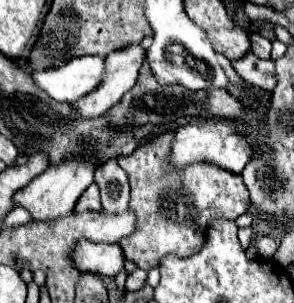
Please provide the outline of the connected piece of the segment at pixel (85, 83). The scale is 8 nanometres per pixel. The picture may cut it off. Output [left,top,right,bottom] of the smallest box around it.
[33,55,105,101]

